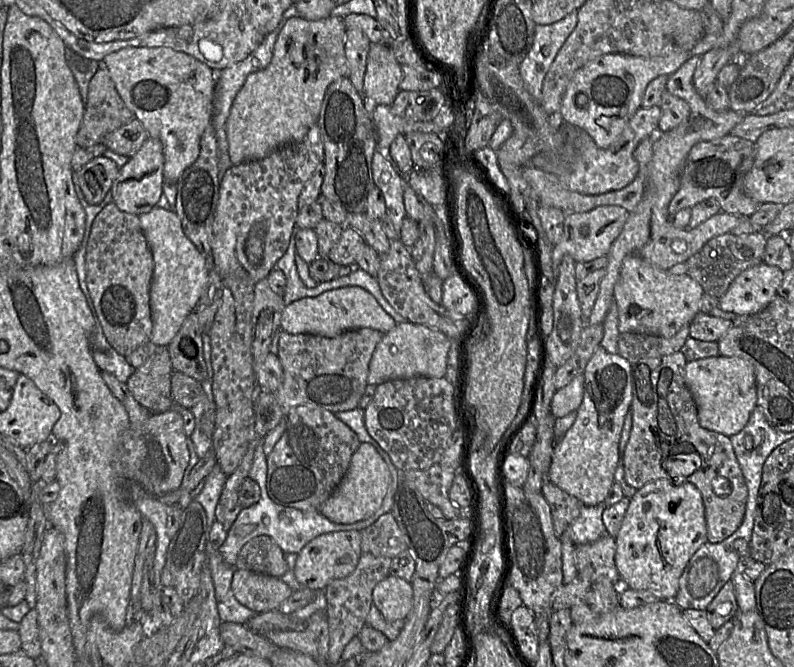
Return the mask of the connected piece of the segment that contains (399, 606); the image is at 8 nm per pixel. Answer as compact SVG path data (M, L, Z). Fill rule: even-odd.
M389 575L375 586L372 600L386 620L406 619L412 608L413 588L410 582Z

